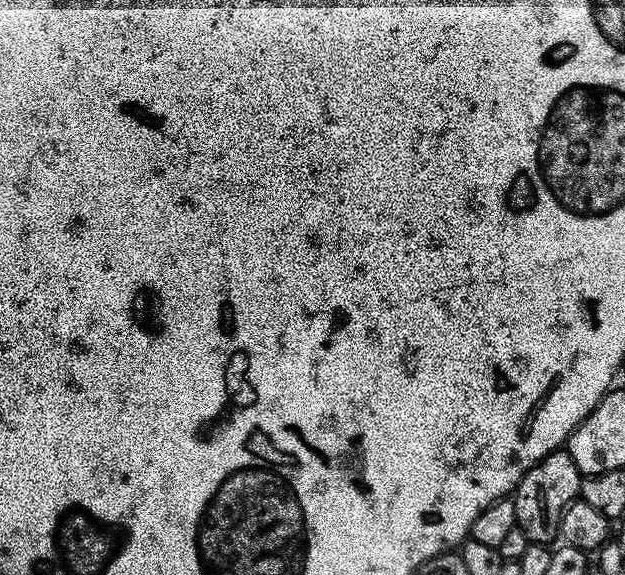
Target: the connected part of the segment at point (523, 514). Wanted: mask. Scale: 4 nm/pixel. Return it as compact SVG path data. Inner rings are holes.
M556 451L545 455L527 473L513 490L517 507L517 528L536 545L551 545L559 537L563 513L579 495L581 474L570 453ZM554 539L554 540L553 540Z

